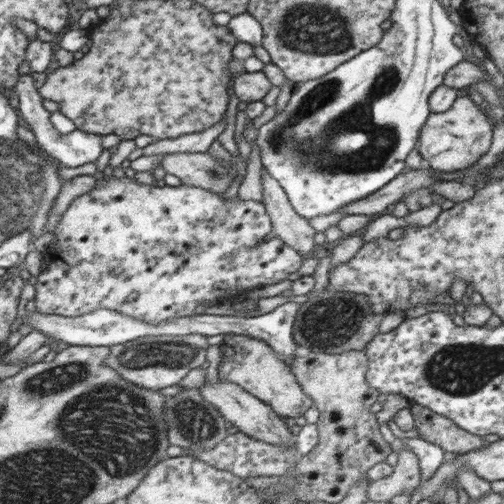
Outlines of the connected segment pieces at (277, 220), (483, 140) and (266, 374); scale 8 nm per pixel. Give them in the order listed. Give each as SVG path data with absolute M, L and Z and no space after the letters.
M267 172L262 173L261 183L263 186L262 202L265 205L267 214L270 216L274 236L282 239L290 248L293 248L301 255L312 253L315 247L318 246L314 243L314 236L316 236L317 231L310 226L309 220L296 213L282 185L270 174Z
M466 93L460 94L447 112L431 112L420 130L417 146L425 167L442 172L468 170L491 148L493 123L485 106L476 106Z
M226 334L220 347L223 355L218 368L220 381L236 383L246 389L246 392L253 393L263 403L267 403L280 418L286 416L296 419L313 406L313 400L302 390L289 364L262 340L244 335Z

